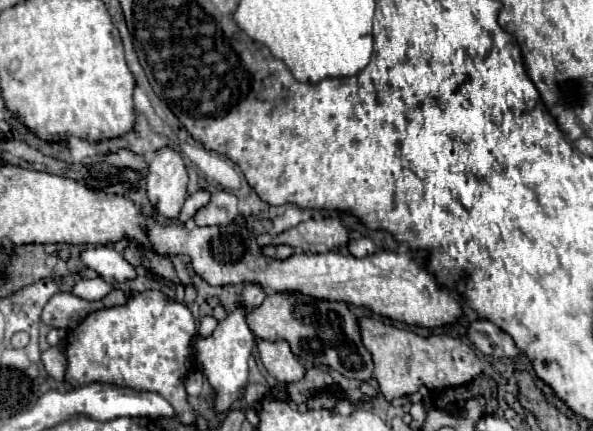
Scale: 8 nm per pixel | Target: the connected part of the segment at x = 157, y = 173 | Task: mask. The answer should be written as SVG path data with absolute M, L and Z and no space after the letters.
M164 147L156 153L146 175L146 193L154 211L164 219L178 219L186 199L188 173L178 151Z

